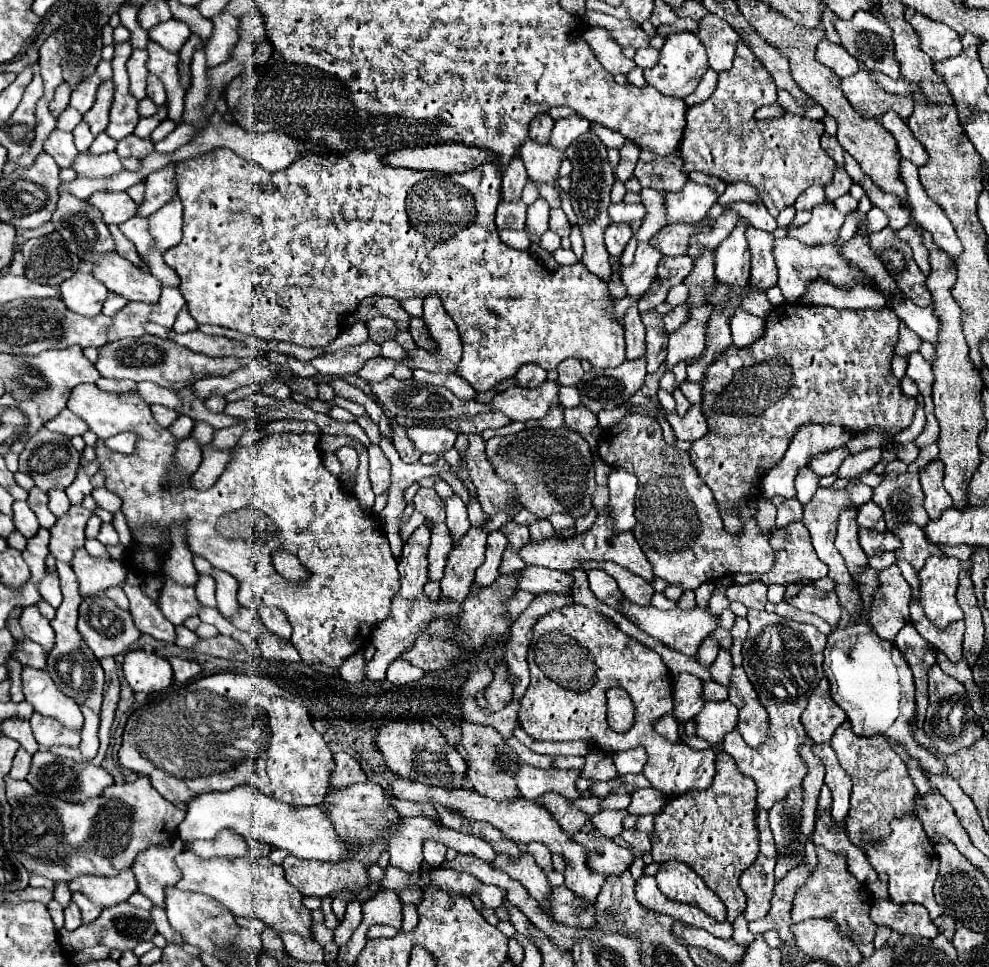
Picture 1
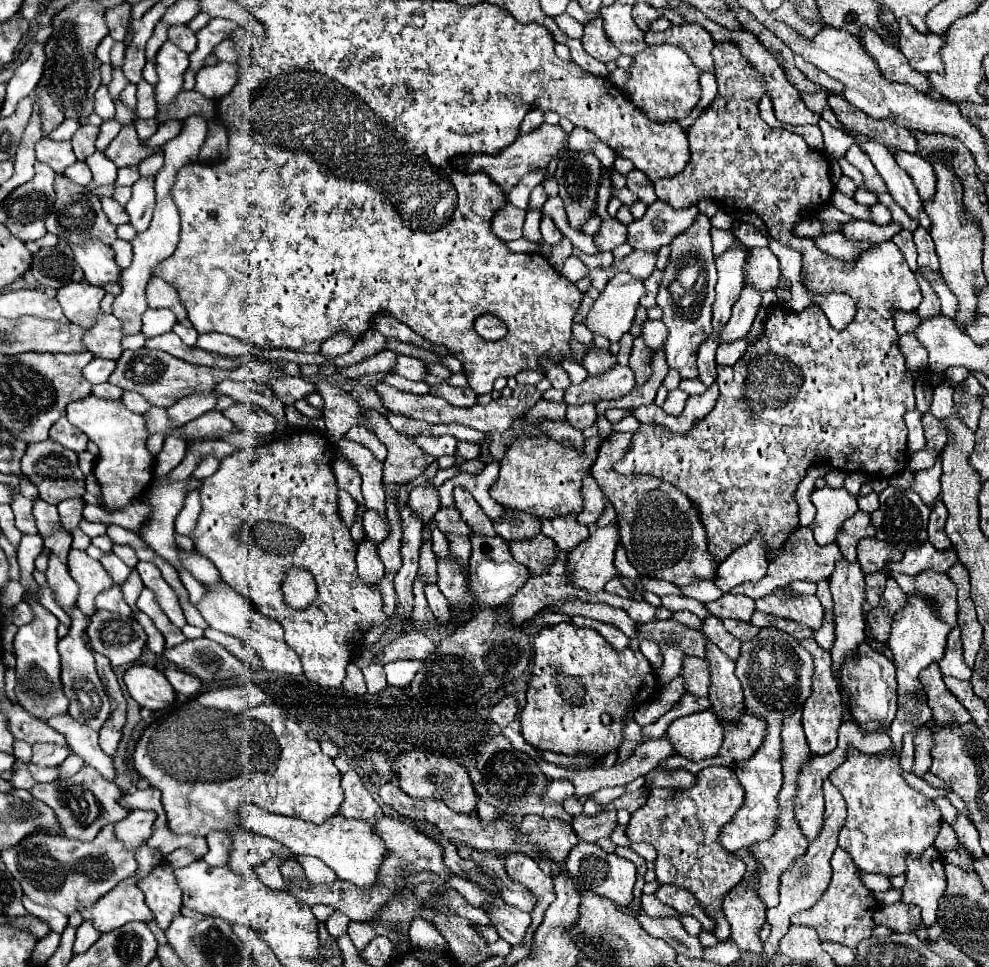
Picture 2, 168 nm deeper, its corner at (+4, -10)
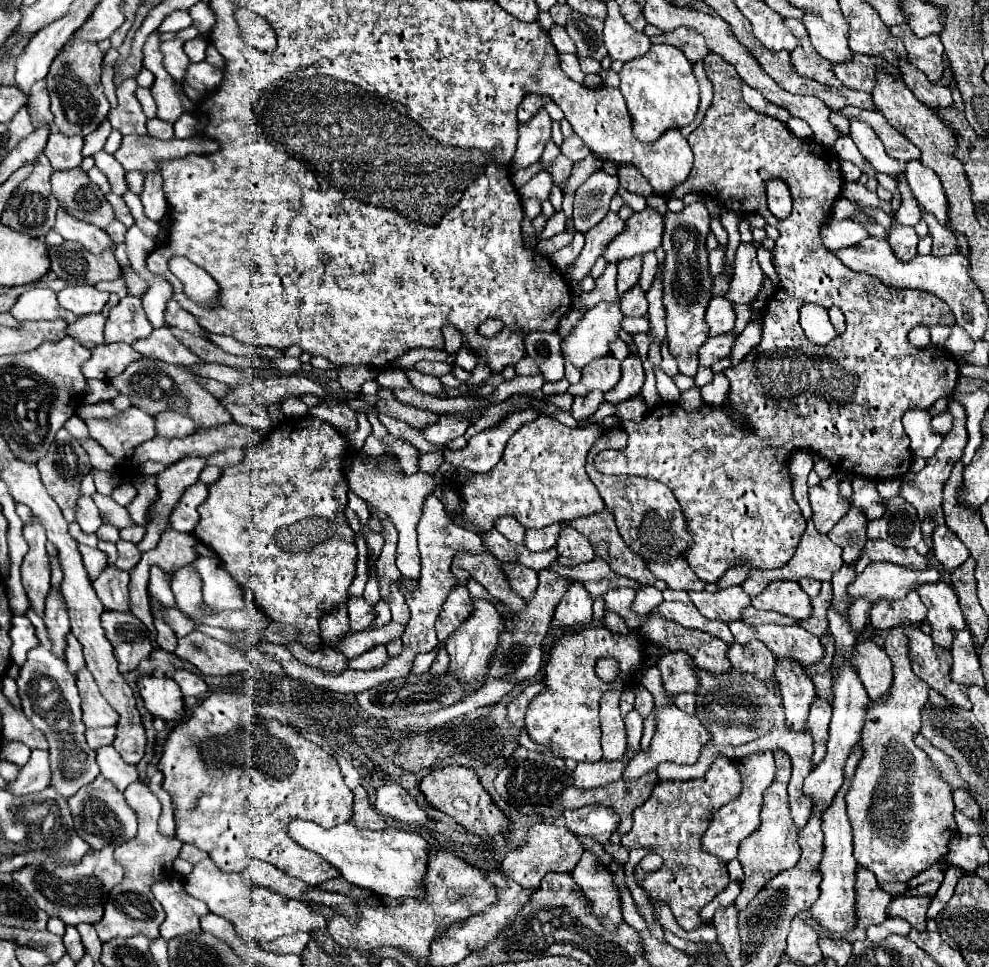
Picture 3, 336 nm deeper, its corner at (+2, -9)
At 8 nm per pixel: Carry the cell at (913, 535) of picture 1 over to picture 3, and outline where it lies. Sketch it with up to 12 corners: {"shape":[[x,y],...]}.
{"shape":[[937,581],[917,587],[931,637],[951,649],[967,627],[955,591]]}

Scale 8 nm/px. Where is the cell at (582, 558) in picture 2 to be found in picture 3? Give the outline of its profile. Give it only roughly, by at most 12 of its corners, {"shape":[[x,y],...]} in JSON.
{"shape":[[573,581],[551,623],[565,631],[591,621],[593,599]]}

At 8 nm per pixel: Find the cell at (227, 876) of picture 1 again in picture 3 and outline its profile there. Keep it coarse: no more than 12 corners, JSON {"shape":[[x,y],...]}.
{"shape":[[211,859],[185,891],[231,921],[241,939],[273,941],[327,925],[289,899]]}

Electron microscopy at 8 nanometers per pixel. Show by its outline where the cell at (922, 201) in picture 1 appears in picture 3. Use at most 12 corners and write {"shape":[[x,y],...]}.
{"shape":[[851,117],[849,135],[861,155],[881,173],[895,177],[891,159],[871,125]]}

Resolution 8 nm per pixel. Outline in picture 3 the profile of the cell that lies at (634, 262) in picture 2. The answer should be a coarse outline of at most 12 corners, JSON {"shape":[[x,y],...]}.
{"shape":[[641,257],[617,263],[617,291],[623,295],[637,285],[641,273]]}

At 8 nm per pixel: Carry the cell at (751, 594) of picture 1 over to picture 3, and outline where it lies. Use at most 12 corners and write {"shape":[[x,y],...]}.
{"shape":[[741,587],[689,591],[703,617],[737,621],[751,605]]}

